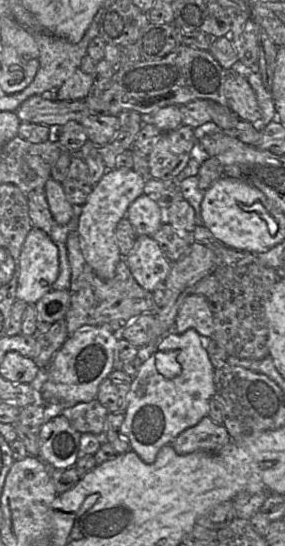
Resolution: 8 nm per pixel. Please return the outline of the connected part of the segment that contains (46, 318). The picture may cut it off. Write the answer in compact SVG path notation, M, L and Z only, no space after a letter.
M50 290L35 303L37 310L37 333L43 334L53 323L66 317L71 304L69 290Z

